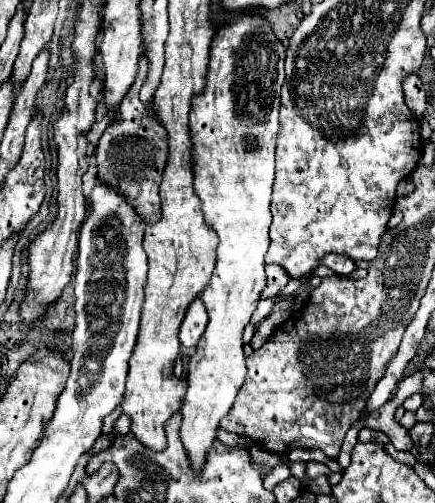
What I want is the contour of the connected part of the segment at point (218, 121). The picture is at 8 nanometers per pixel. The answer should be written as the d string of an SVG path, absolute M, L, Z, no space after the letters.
M241 16L233 24L221 28L211 44L211 60L207 72L205 90L193 98L189 122L195 156L195 194L201 200L201 210L209 228L219 236L217 260L213 276L207 288L201 292L201 300L209 314L209 324L201 336L195 354L189 358L187 392L181 404L181 442L187 450L193 474L201 474L207 452L217 440L221 418L231 410L243 382L245 382L245 352L243 352L243 328L249 324L251 314L257 308L261 290L265 286L265 252L269 248L271 226L271 186L275 176L275 140L279 132L279 90L285 80L285 48L275 38L271 26L261 16Z

